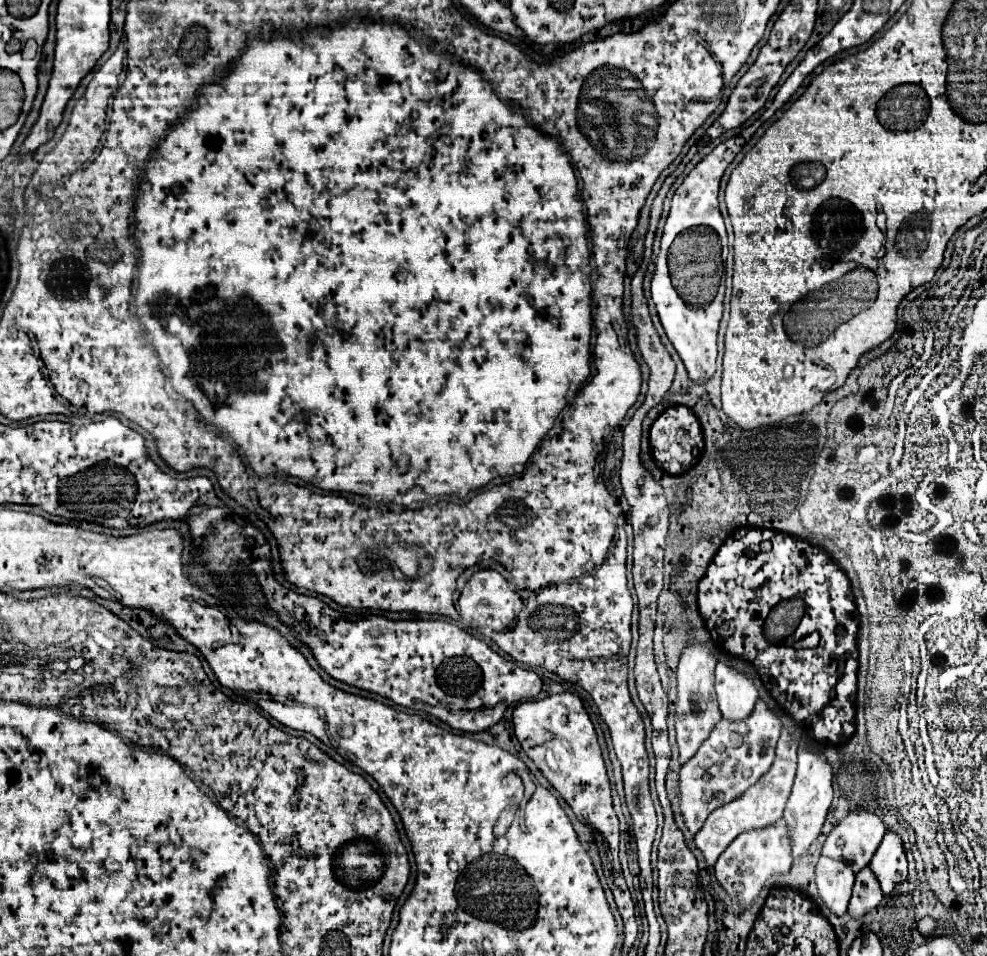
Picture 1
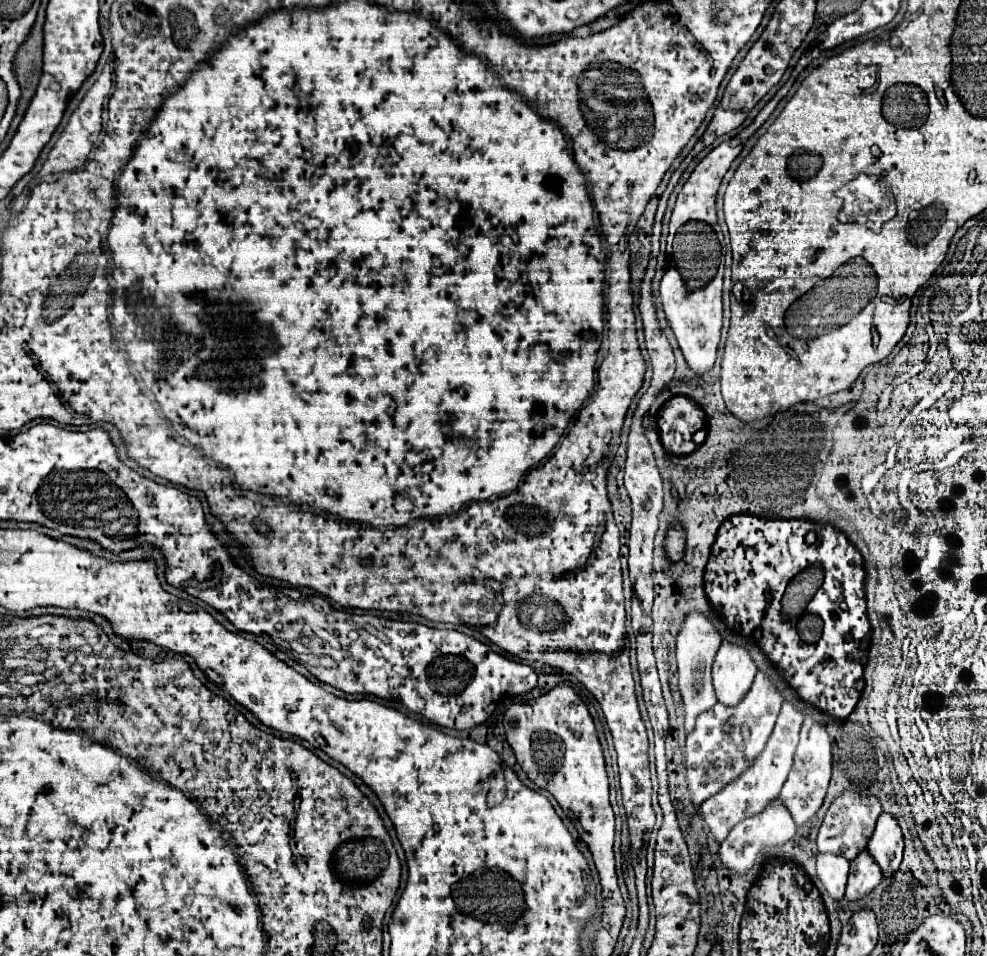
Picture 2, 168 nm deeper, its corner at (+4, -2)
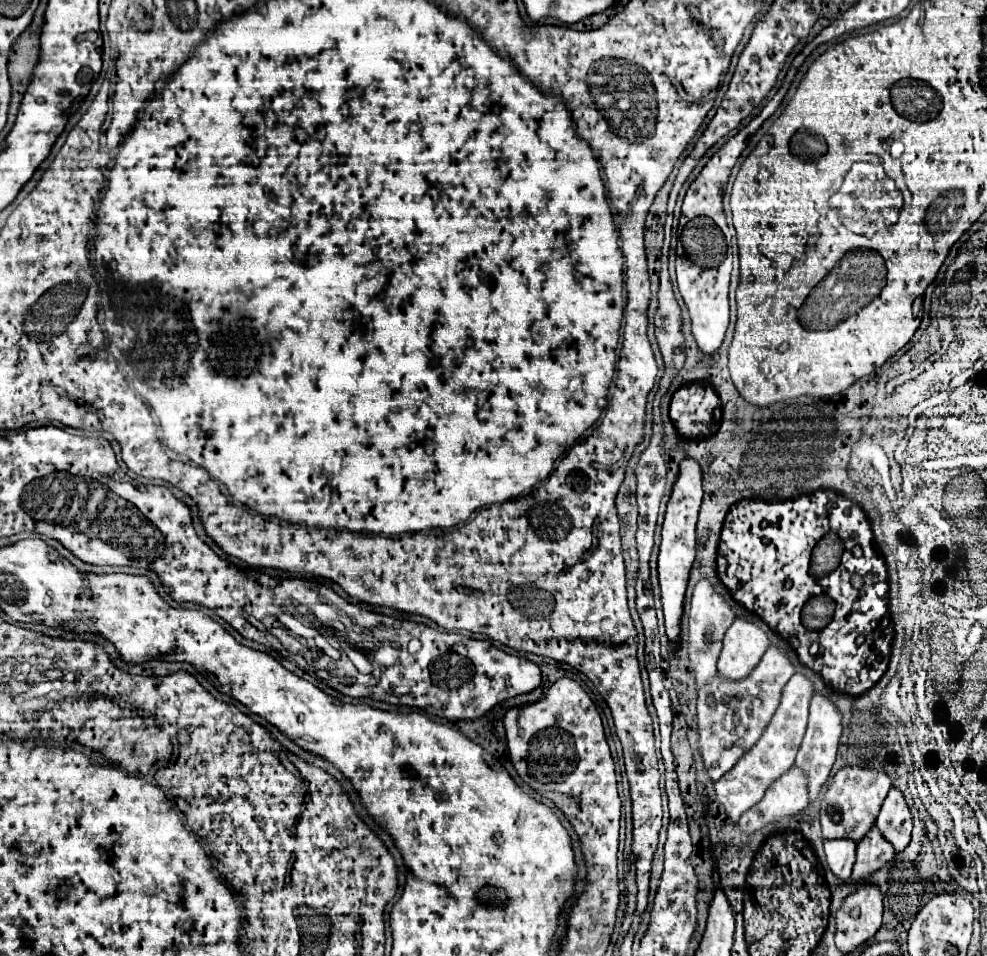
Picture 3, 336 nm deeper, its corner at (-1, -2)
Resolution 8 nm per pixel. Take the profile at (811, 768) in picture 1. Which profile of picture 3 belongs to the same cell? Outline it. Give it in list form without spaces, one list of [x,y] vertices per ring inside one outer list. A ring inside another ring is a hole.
[[[814,694],[812,704],[810,704],[808,730],[806,730],[806,736],[804,736],[802,746],[798,750],[798,756],[796,756],[796,766],[800,766],[800,770],[804,770],[804,774],[808,778],[810,802],[814,802],[820,796],[820,790],[822,790],[824,782],[830,776],[830,770],[832,770],[834,760],[836,760],[836,750],[838,750],[840,734],[842,734],[842,716],[838,714],[836,706],[828,698],[820,696],[820,694]]]

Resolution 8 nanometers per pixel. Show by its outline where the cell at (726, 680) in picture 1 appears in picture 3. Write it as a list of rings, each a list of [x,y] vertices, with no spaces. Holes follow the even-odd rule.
[[[736,618],[724,634],[724,648],[718,660],[718,672],[730,682],[740,682],[764,656],[770,642],[766,634],[744,618]]]

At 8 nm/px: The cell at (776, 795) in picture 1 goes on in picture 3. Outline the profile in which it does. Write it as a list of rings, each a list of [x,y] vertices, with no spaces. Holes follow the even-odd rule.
[[[794,674],[790,678],[790,682],[784,686],[780,706],[772,718],[772,722],[768,724],[766,732],[758,740],[758,744],[754,748],[750,748],[738,760],[738,764],[714,784],[716,800],[720,806],[724,806],[728,820],[738,822],[746,810],[750,810],[752,806],[756,806],[756,802],[760,802],[760,798],[764,798],[768,786],[772,782],[776,782],[776,778],[780,778],[780,774],[786,774],[786,770],[790,770],[794,766],[796,750],[800,748],[800,742],[804,738],[804,730],[806,730],[806,722],[808,722],[808,706],[810,706],[812,694],[814,694],[812,682],[804,674]]]

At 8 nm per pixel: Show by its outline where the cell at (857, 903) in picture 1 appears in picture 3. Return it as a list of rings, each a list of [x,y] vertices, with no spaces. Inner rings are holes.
[[[874,826],[858,846],[852,880],[862,882],[862,880],[870,878],[876,870],[880,870],[884,864],[888,864],[894,858],[894,854],[896,854],[894,848],[888,846],[888,842],[882,838],[878,828]]]

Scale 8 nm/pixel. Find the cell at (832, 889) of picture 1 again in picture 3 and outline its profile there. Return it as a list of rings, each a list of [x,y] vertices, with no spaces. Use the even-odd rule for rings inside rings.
[[[848,838],[824,840],[824,852],[832,874],[840,880],[850,880],[854,858],[856,858],[856,844]]]

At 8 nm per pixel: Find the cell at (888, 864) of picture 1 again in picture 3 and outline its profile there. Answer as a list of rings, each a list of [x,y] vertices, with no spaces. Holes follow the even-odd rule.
[[[892,788],[882,804],[882,810],[876,820],[878,830],[884,834],[884,838],[894,846],[896,852],[906,850],[910,844],[910,832],[912,832],[912,816],[906,806],[904,796]]]

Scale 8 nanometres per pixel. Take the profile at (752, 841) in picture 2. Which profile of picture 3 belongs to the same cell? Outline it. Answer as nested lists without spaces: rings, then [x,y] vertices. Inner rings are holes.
[[[794,766],[786,774],[782,774],[766,792],[766,796],[748,810],[738,826],[746,836],[766,828],[772,822],[780,822],[786,818],[794,818],[808,806],[808,788],[806,776]]]

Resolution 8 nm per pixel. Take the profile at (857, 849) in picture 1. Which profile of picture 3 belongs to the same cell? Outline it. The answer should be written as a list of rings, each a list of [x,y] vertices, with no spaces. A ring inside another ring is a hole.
[[[850,766],[836,772],[832,778],[820,808],[820,822],[824,838],[852,838],[856,844],[876,822],[876,814],[880,814],[880,802],[884,802],[884,794],[892,788],[890,778],[884,772],[876,772],[870,768]]]

